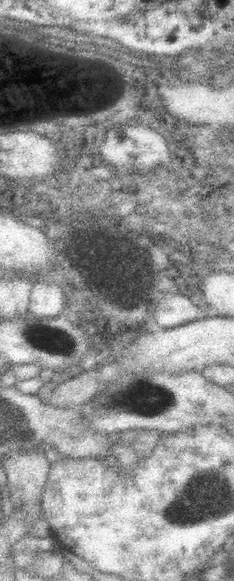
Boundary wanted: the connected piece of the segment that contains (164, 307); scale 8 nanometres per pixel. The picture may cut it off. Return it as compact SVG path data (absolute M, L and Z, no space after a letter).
M164 295L156 307L154 319L160 319L162 327L176 327L194 321L200 315L200 309L184 295Z

